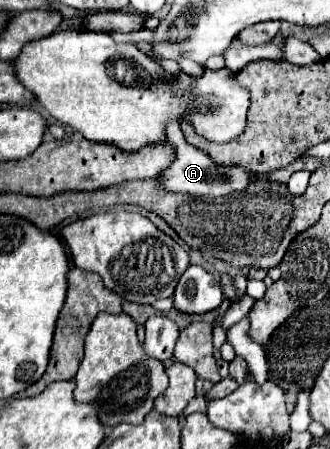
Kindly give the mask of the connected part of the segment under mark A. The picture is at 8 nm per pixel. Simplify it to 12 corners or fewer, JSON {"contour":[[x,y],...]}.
{"contour":[[171,143],[177,157],[157,175],[159,187],[191,197],[245,191],[261,173],[217,165],[189,145]]}

